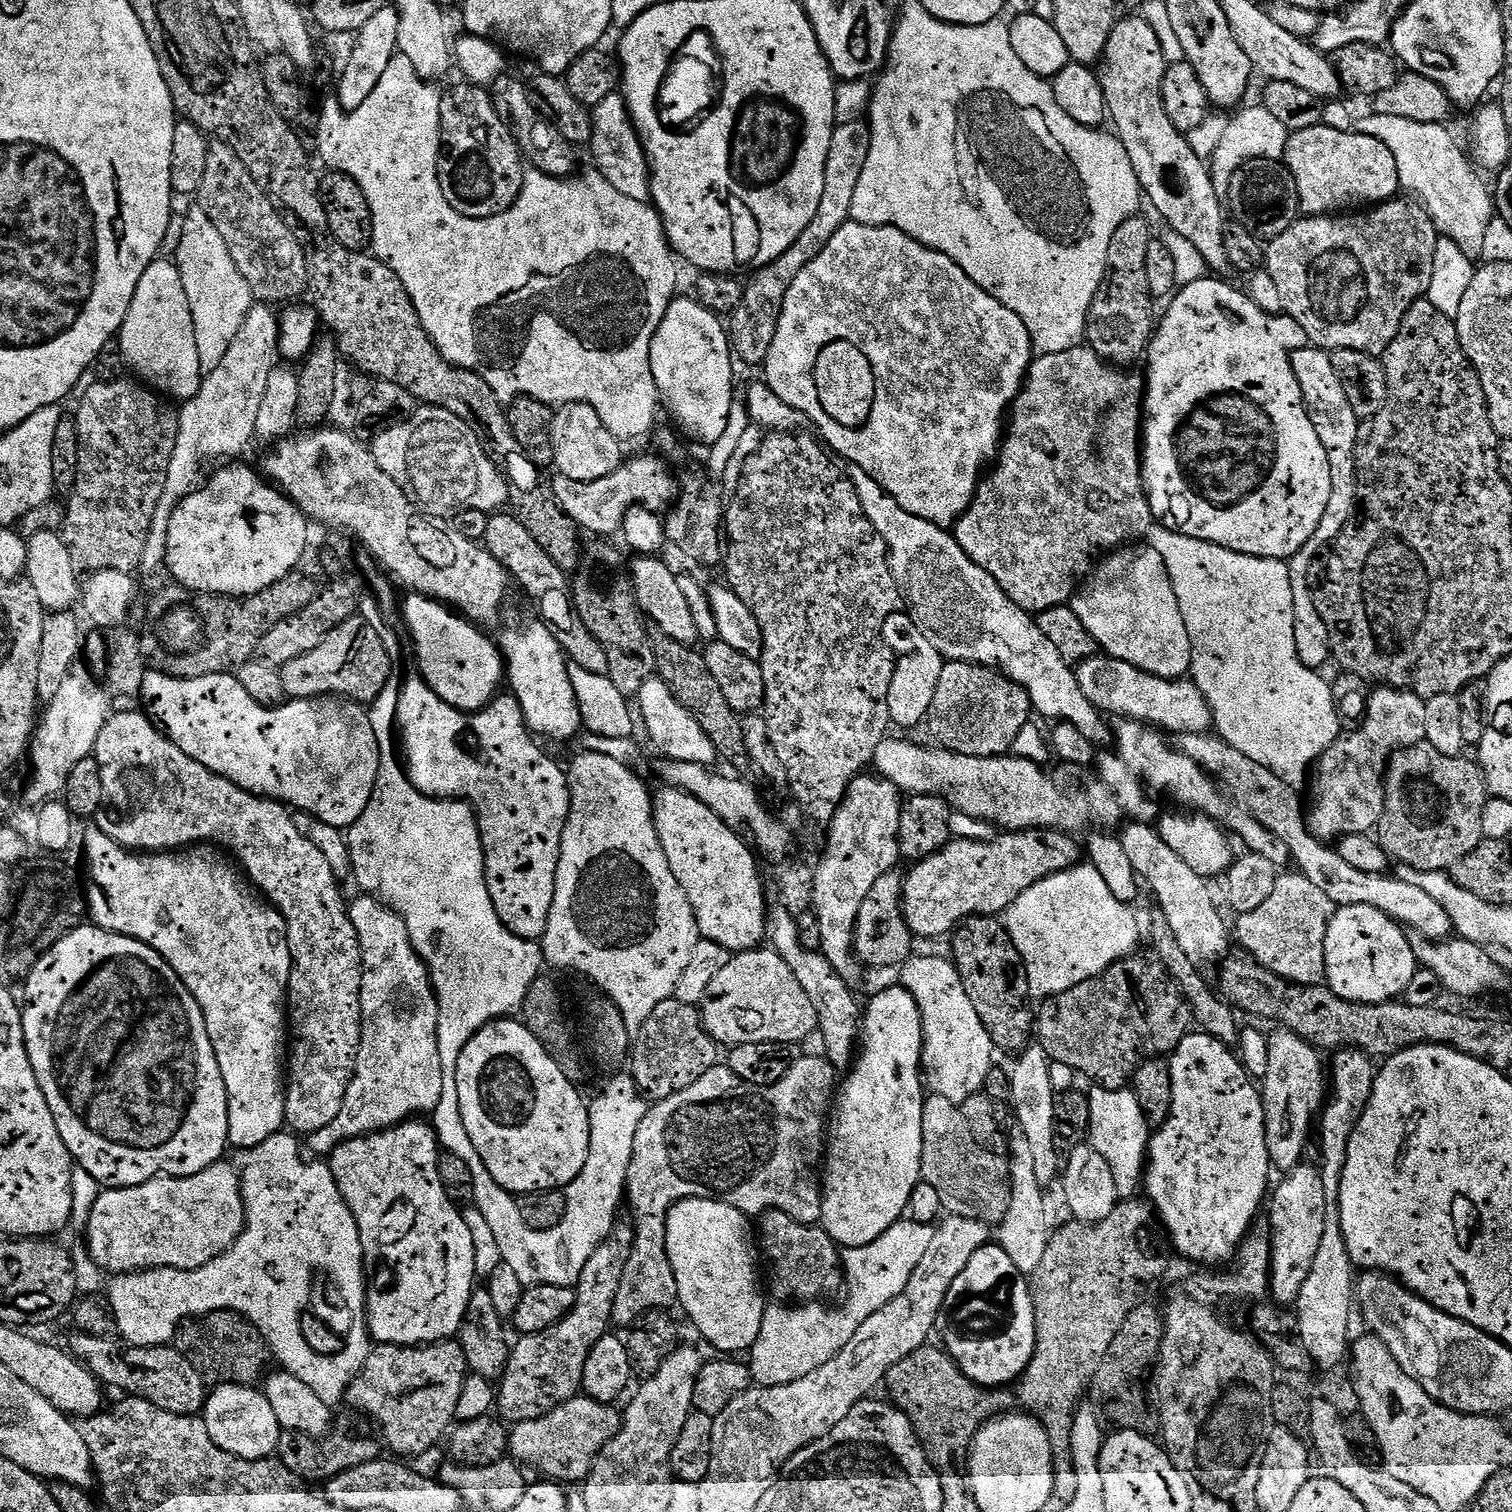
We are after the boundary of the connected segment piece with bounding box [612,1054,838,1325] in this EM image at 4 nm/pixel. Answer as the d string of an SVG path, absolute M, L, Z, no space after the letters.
M801 1055L786 1070L786 1078L774 1082L770 1086L754 1086L738 1074L734 1074L727 1066L717 1066L706 1070L694 1086L686 1086L678 1094L674 1094L665 1100L655 1101L649 1107L648 1113L642 1118L638 1126L638 1134L634 1134L634 1150L630 1158L630 1170L628 1171L628 1183L626 1185L626 1204L632 1207L632 1224L636 1227L636 1237L632 1240L632 1248L627 1249L624 1262L624 1279L619 1296L614 1302L612 1311L613 1321L617 1325L628 1324L639 1321L640 1317L653 1310L671 1309L671 1304L675 1305L678 1300L678 1282L674 1278L674 1270L670 1266L668 1257L668 1247L666 1246L666 1226L668 1225L668 1212L680 1200L688 1200L692 1196L701 1196L704 1200L723 1200L730 1198L730 1202L739 1212L744 1213L749 1218L759 1218L766 1212L785 1212L803 1224L820 1224L822 1214L822 1157L826 1151L826 1125L830 1120L830 1105L834 1100L834 1093L838 1088L838 1070L823 1055L804 1056Z

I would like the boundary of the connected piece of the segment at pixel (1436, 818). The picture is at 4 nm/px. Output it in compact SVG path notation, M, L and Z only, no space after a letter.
M1427 742L1409 744L1407 748L1401 748L1399 752L1392 755L1384 774L1384 809L1378 825L1378 839L1380 845L1393 861L1401 860L1406 867L1413 868L1416 872L1440 872L1443 868L1445 871L1451 869L1452 864L1458 862L1458 858L1466 858L1466 854L1470 854L1470 850L1474 850L1484 841L1484 835L1482 834L1482 806L1486 806L1486 802L1490 799L1488 784L1484 780L1484 770L1479 763L1475 759L1464 759L1463 755L1447 756L1442 750Z

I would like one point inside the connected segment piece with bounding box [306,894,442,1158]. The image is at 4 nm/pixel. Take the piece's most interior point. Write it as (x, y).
(398, 1074)

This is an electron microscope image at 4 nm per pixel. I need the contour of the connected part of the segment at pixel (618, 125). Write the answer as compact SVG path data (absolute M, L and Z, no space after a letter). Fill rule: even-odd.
M619 91L610 93L592 109L592 138L590 149L596 159L595 167L616 190L628 198L647 201L652 195L652 181L648 171L648 160L640 144L640 135L632 125L632 115L628 113L628 104Z

